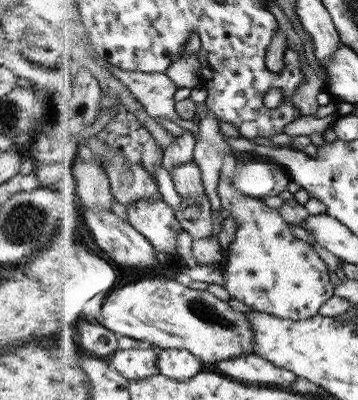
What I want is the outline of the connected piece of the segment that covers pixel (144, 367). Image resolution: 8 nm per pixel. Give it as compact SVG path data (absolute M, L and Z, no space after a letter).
M157 349L119 350L114 357L109 359L109 362L130 381L150 379L161 374Z

